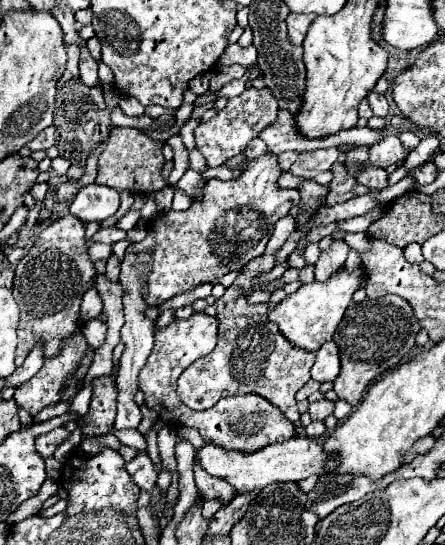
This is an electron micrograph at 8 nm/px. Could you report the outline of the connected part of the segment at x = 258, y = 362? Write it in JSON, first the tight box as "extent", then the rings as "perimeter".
{"extent":[178,216,314,434],"perimeter":[[[284,216],[284,220],[276,222],[276,230],[264,250],[264,256],[252,260],[252,264],[244,264],[238,278],[232,286],[226,288],[224,296],[216,300],[218,310],[218,344],[216,348],[188,366],[182,376],[178,378],[178,396],[180,400],[192,410],[206,410],[214,406],[220,398],[254,392],[270,400],[276,408],[280,408],[286,418],[294,424],[296,434],[300,434],[300,412],[296,408],[296,392],[310,380],[310,368],[314,364],[314,352],[294,348],[278,332],[274,324],[268,320],[268,306],[266,304],[250,304],[244,292],[254,288],[254,282],[260,274],[270,272],[276,266],[276,252],[284,246],[290,234],[296,230],[296,218]]]}

